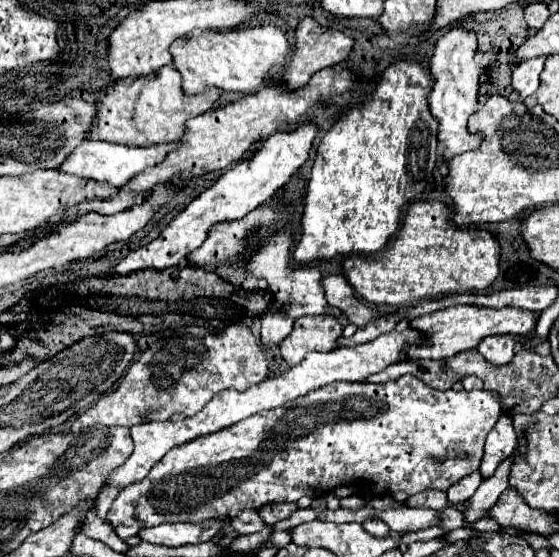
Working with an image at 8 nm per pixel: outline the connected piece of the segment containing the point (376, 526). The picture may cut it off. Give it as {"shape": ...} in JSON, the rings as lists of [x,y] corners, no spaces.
{"shape":[[[369,518],[369,520],[365,520],[365,522],[363,522],[363,528],[365,528],[369,534],[379,534],[379,536],[387,534],[387,530],[389,530],[389,526],[387,526],[383,520],[379,520],[379,518]]]}

